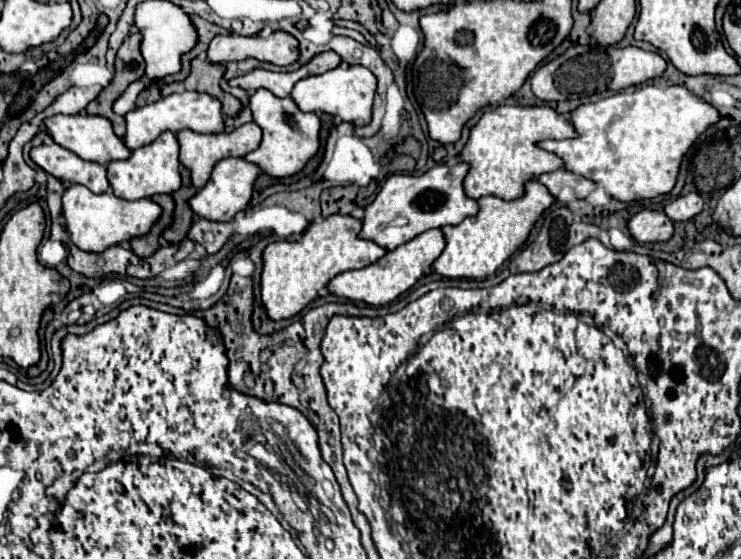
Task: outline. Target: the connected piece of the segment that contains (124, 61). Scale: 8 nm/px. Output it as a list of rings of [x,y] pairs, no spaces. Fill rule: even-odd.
[[[131,33],[123,45],[119,47],[117,51],[117,57],[115,57],[115,77],[111,79],[111,83],[99,93],[97,97],[97,103],[91,101],[87,105],[87,113],[89,115],[101,115],[101,117],[107,117],[113,125],[113,131],[115,135],[123,137],[125,135],[125,119],[121,115],[115,115],[111,105],[113,101],[125,91],[125,87],[133,81],[137,81],[139,77],[143,77],[145,73],[145,61],[141,57],[141,51],[139,51],[139,45],[141,45],[141,33]]]

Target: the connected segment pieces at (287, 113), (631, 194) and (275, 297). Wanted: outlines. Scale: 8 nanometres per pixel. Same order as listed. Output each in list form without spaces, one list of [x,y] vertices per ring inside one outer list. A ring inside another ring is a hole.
[[[257,89],[249,97],[249,105],[253,113],[253,123],[257,123],[263,131],[263,141],[255,151],[247,153],[245,159],[249,163],[255,163],[263,173],[277,179],[299,173],[319,149],[319,117],[315,113],[301,111],[291,97],[275,97],[267,89]]]
[[[645,85],[645,87],[637,87],[635,91],[621,91],[597,103],[579,105],[575,111],[571,111],[569,121],[573,123],[577,137],[559,139],[559,141],[557,139],[541,141],[539,147],[559,155],[567,171],[591,179],[593,183],[603,187],[609,197],[619,201],[641,201],[641,199],[665,195],[673,189],[683,155],[709,125],[719,121],[719,113],[713,105],[693,97],[685,87]]]
[[[331,215],[327,219],[311,221],[297,241],[275,241],[263,251],[261,271],[261,303],[269,319],[289,319],[319,297],[319,291],[335,275],[361,269],[385,255],[385,249],[373,241],[359,239],[361,221],[349,215]]]

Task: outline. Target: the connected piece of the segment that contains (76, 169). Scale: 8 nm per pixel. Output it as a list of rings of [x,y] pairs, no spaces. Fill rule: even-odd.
[[[49,143],[31,149],[31,159],[45,169],[49,175],[65,181],[65,183],[79,183],[91,189],[93,193],[105,193],[109,189],[105,167],[93,161],[83,161],[69,149]]]

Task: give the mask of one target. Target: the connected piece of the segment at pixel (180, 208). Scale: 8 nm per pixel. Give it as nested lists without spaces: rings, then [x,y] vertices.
[[[185,183],[179,191],[173,193],[175,199],[175,213],[171,225],[163,231],[163,239],[167,243],[179,243],[187,237],[193,221],[193,211],[189,209],[189,199],[197,193],[197,189],[191,183]]]

